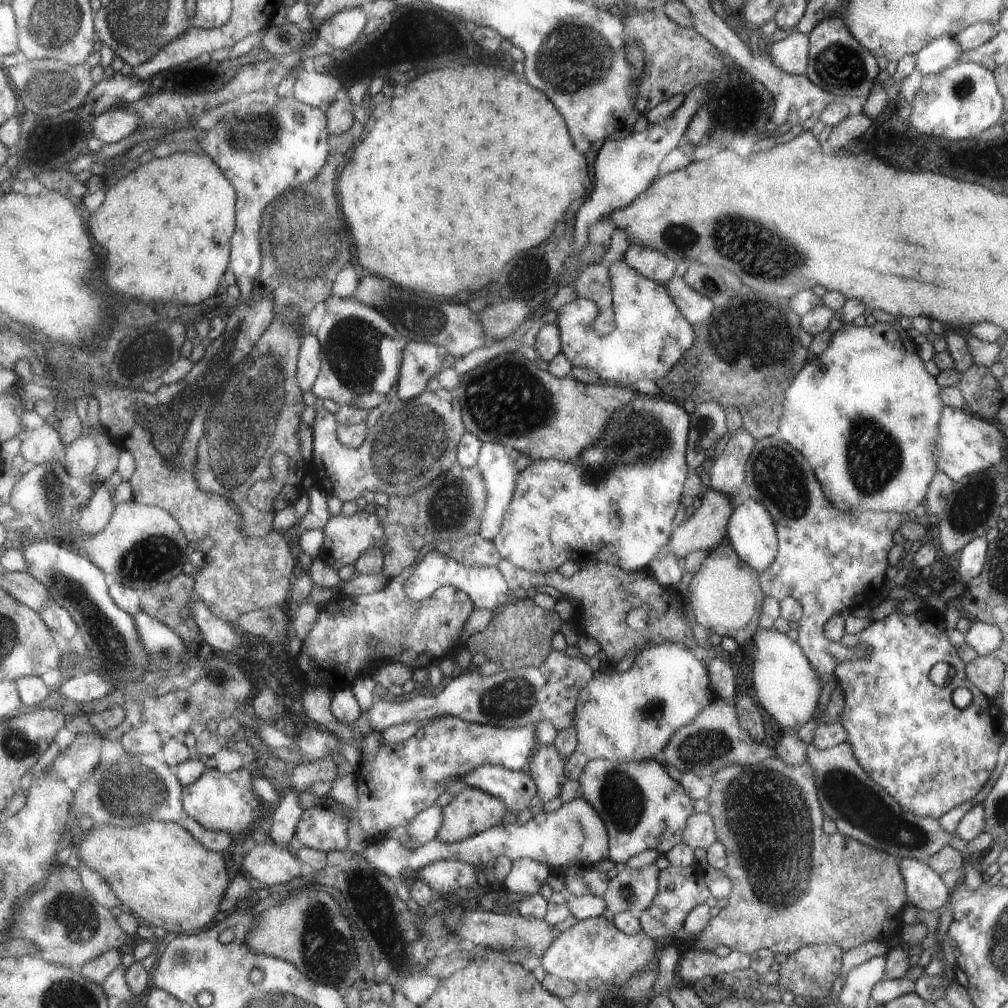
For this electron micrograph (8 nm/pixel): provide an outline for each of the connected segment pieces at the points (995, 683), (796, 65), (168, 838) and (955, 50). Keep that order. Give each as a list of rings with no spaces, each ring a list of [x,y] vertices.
[[[993,654],[977,655],[965,664],[964,674],[967,682],[973,684],[983,696],[992,698],[1001,687],[1005,670],[1006,667]]]
[[[794,31],[785,38],[774,42],[769,50],[769,62],[783,68],[790,75],[804,75],[808,52],[807,34]]]
[[[151,820],[127,827],[101,824],[99,828],[92,826],[83,829],[82,834],[76,839],[77,856],[111,884],[115,896],[118,896],[122,904],[140,918],[141,923],[159,926],[168,932],[183,935],[206,930],[222,918],[221,902],[231,884],[225,858],[221,852],[207,850],[178,822]]]
[[[951,33],[941,34],[927,42],[919,52],[914,54],[914,69],[922,75],[935,74],[953,63],[953,60],[957,60],[964,50],[961,50],[952,38]]]

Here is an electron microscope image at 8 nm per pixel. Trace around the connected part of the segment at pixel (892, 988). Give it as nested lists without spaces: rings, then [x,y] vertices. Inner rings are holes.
[[[916,966],[908,968],[903,977],[893,980],[885,980],[885,978],[883,978],[879,980],[879,982],[875,982],[873,988],[869,990],[871,1000],[873,1000],[875,1004],[885,1004],[898,996],[914,992],[914,981],[923,974],[922,968]]]

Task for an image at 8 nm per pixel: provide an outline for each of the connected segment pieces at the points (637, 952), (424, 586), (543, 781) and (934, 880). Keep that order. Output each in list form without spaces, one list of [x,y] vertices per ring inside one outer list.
[[[603,915],[577,921],[570,928],[563,930],[559,936],[545,948],[538,960],[545,974],[559,977],[559,980],[571,980],[571,984],[579,980],[579,984],[599,984],[607,989],[607,993],[615,988],[625,988],[629,980],[639,978],[641,974],[655,972],[657,960],[653,956],[653,942],[643,931],[627,936],[613,926],[611,920]]]
[[[433,550],[417,564],[413,576],[405,583],[405,589],[407,596],[413,600],[421,601],[436,594],[441,587],[456,588],[471,596],[477,608],[495,612],[503,606],[503,596],[507,594],[507,585],[505,577],[499,572],[498,568],[492,565],[467,566],[439,554],[437,550]]]
[[[551,744],[537,745],[525,770],[534,779],[537,798],[542,803],[559,796],[563,784],[567,782],[563,767],[565,758]]]
[[[895,858],[903,878],[906,900],[917,909],[941,911],[948,903],[950,889],[924,862],[913,858]]]

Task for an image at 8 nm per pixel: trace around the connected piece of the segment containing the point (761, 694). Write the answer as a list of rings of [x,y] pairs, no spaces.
[[[773,628],[756,630],[749,649],[753,655],[752,692],[762,711],[777,722],[781,731],[798,729],[812,720],[821,692],[821,682],[795,641]]]

